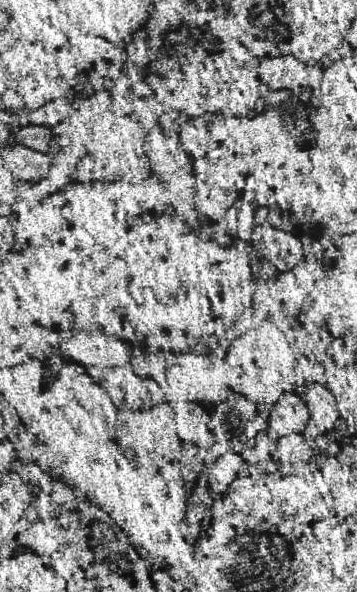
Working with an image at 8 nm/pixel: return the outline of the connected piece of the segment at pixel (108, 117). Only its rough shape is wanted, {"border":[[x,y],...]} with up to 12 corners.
{"border":[[102,113],[74,167],[80,183],[140,183],[144,129]]}

